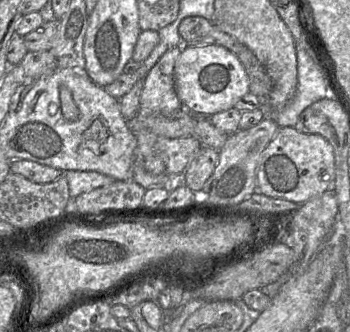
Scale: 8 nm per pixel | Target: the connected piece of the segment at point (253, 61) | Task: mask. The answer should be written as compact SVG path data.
M213 29L206 37L196 37L188 41L182 40L182 43L185 42L215 44L228 49L236 55L245 68L249 78L249 92L256 97L269 96L273 87L273 82L270 76L256 56L233 36L221 31L220 29Z

